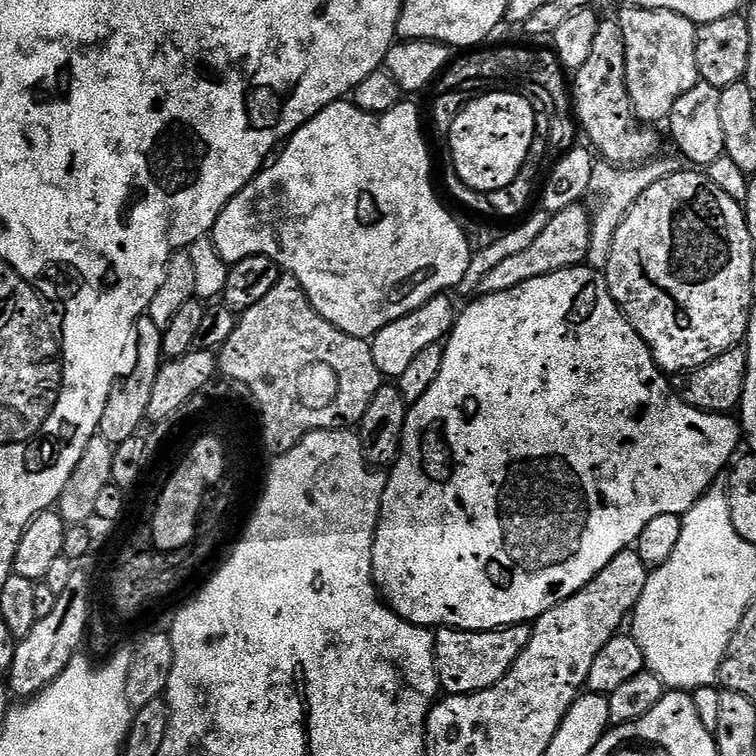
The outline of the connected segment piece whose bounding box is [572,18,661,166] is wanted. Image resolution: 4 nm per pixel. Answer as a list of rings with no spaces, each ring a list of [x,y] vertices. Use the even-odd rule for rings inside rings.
[[[603,19],[595,34],[593,49],[590,50],[590,57],[586,58],[584,66],[575,71],[574,82],[572,81],[573,111],[578,118],[585,134],[592,142],[591,147],[605,161],[616,166],[638,166],[652,159],[660,153],[660,138],[648,126],[641,126],[635,118],[632,104],[629,102],[628,87],[625,86],[625,38],[617,19]]]

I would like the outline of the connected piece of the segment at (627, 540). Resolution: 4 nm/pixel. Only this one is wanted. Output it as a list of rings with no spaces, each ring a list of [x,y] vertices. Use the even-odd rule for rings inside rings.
[[[588,267],[563,268],[554,274],[546,274],[542,278],[530,278],[526,282],[522,282],[522,286],[514,286],[510,290],[477,295],[477,300],[473,304],[466,305],[464,312],[462,308],[453,323],[452,331],[444,344],[442,370],[438,370],[438,378],[434,378],[434,386],[430,386],[430,390],[426,390],[426,394],[422,394],[422,398],[418,398],[418,402],[409,407],[400,443],[400,454],[396,457],[395,464],[391,465],[384,481],[384,493],[380,499],[380,520],[376,524],[372,554],[376,558],[388,556],[385,558],[384,564],[386,567],[392,568],[392,580],[396,583],[397,590],[400,591],[400,597],[397,598],[396,604],[394,603],[394,611],[403,620],[409,620],[410,623],[417,624],[419,628],[435,630],[446,627],[460,628],[463,632],[493,632],[496,628],[523,626],[524,623],[527,625],[533,618],[546,614],[548,608],[553,608],[559,601],[570,598],[573,592],[577,592],[581,586],[587,584],[589,579],[595,576],[597,571],[603,568],[615,553],[621,551],[622,546],[635,545],[637,536],[642,534],[644,526],[651,519],[657,518],[659,515],[683,517],[684,513],[694,506],[694,502],[698,502],[700,497],[717,483],[716,475],[724,467],[727,469],[737,455],[737,453],[735,454],[736,447],[742,444],[742,429],[739,423],[731,415],[722,412],[703,412],[681,402],[679,396],[674,394],[673,385],[671,383],[668,385],[669,377],[656,365],[656,359],[652,357],[647,342],[636,333],[632,323],[624,316],[623,310],[614,302],[608,289],[607,275],[603,271],[595,272],[594,269]]]

